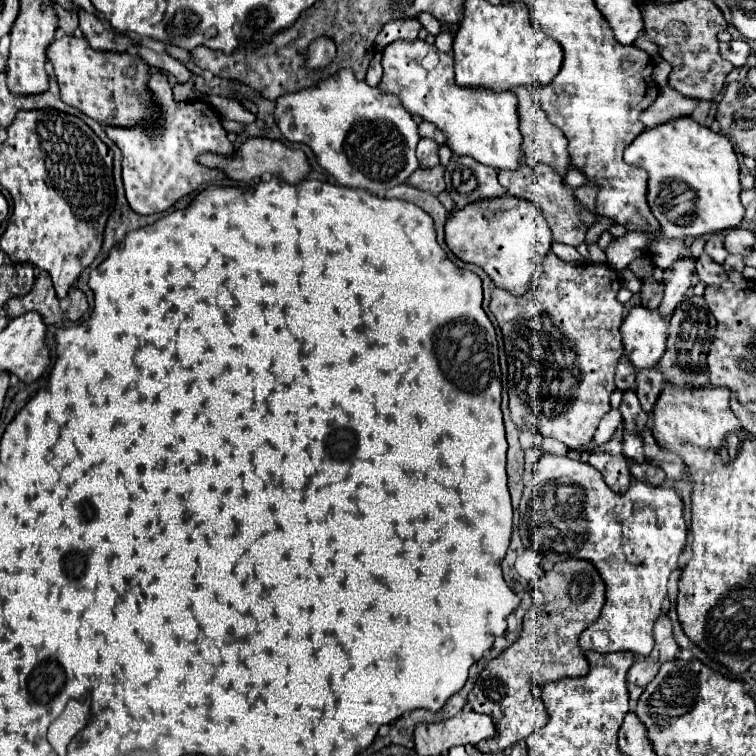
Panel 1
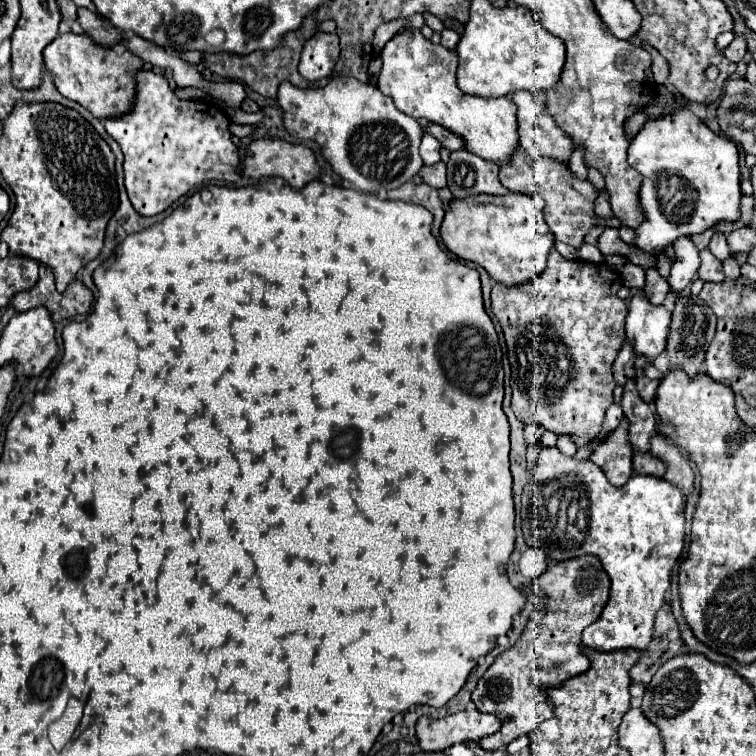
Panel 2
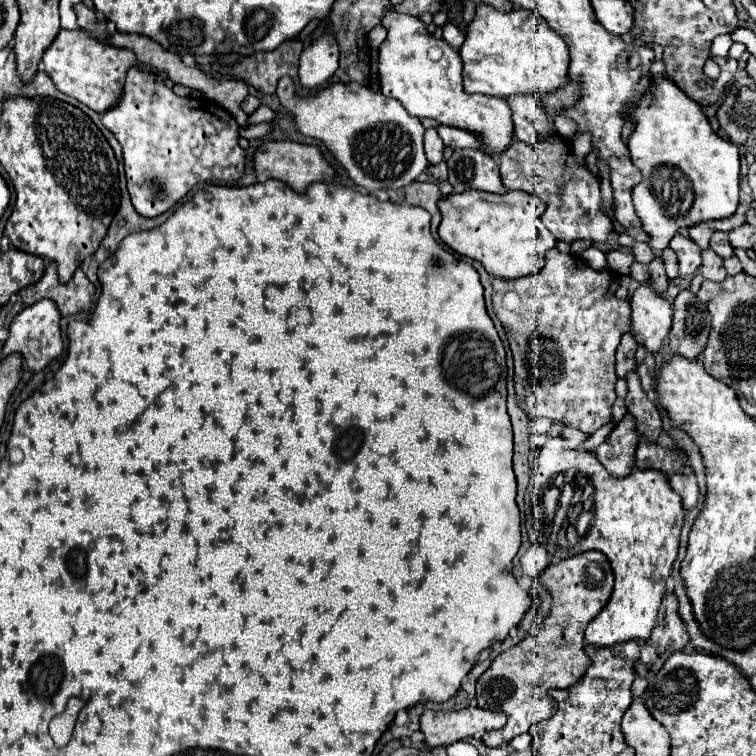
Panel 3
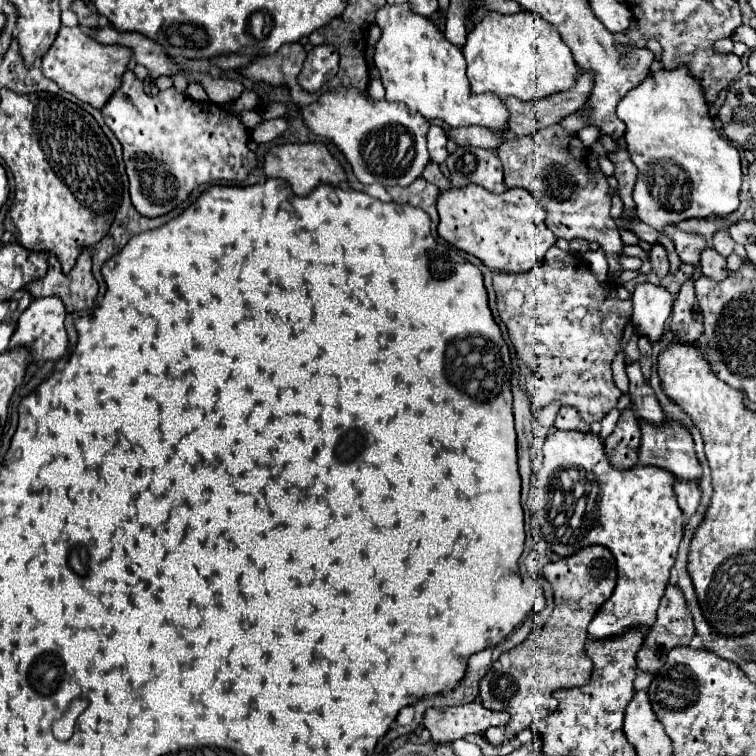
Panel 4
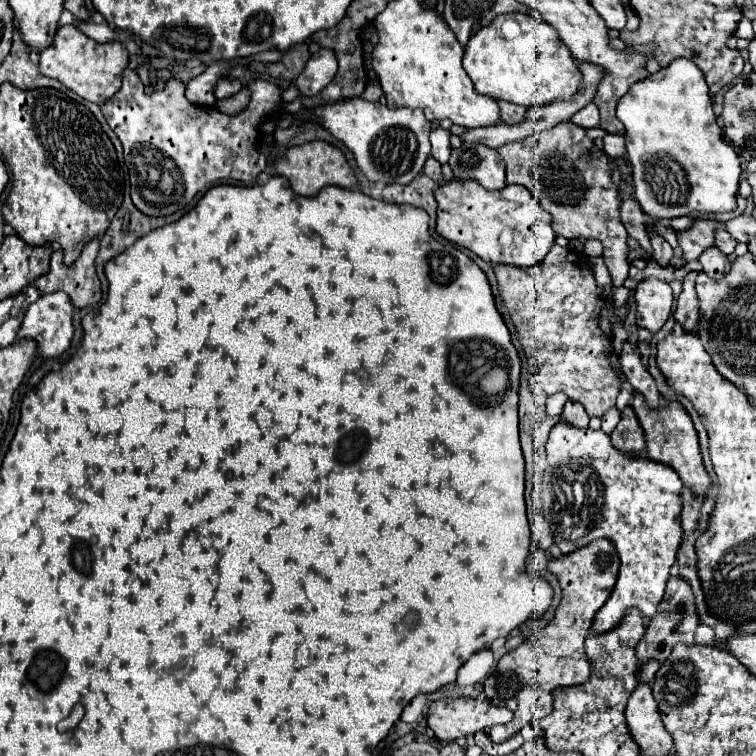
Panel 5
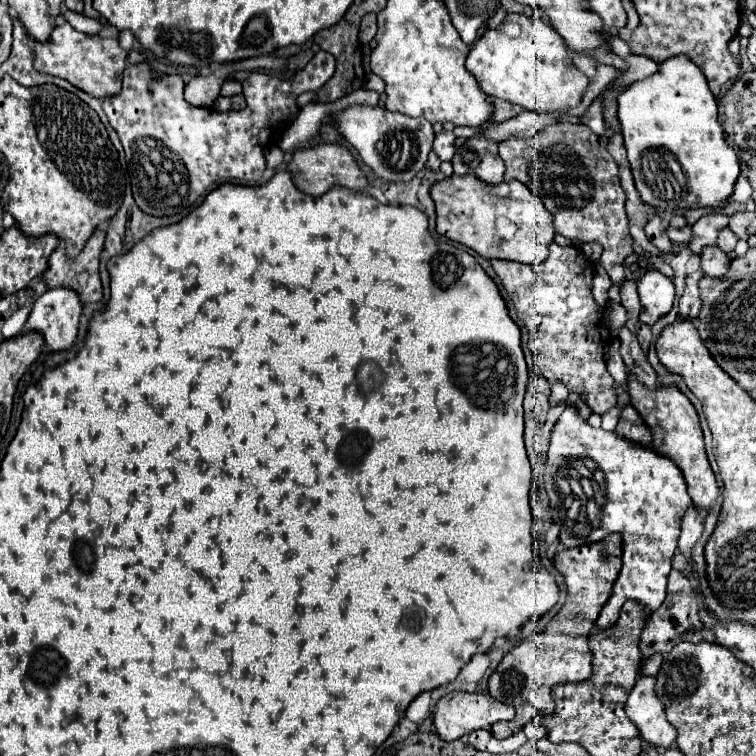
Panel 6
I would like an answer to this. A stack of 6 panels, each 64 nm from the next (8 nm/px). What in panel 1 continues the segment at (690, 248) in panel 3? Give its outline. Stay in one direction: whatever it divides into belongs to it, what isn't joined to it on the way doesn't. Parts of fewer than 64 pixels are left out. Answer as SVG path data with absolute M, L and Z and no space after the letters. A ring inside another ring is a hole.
M688 252L688 256L682 256L676 260L676 264L664 272L664 300L658 306L662 316L670 316L674 308L684 300L686 290L692 286L692 274L696 270L696 258Z

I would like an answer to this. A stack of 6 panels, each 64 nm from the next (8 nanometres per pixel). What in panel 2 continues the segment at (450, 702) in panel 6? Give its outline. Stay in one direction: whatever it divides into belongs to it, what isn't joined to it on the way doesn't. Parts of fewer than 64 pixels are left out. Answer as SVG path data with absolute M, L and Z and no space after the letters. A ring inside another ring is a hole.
M464 710L444 718L420 716L416 724L416 736L422 750L436 752L446 750L456 742L478 742L482 736L498 732L500 722L502 720L498 720L498 716L484 714L480 710Z

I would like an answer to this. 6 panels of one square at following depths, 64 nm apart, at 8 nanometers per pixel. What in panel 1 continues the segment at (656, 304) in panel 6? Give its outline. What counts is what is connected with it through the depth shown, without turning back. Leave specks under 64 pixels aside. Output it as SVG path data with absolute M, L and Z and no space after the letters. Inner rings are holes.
M634 306L622 322L624 350L636 368L652 368L666 350L668 320L658 310Z

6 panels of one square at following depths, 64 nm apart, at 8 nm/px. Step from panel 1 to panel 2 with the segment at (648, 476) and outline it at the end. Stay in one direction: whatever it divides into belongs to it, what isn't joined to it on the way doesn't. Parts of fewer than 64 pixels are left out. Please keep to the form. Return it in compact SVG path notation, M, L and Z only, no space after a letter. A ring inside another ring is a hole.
M634 452L634 472L662 478L666 474L666 464L652 452Z

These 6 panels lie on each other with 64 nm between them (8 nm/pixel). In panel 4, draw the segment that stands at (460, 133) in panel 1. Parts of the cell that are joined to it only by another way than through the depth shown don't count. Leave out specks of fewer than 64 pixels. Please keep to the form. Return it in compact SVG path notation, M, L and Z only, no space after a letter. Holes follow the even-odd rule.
M408 2L386 4L376 12L376 24L382 30L382 38L376 44L374 64L380 72L386 100L402 102L412 112L420 112L428 120L440 118L450 126L506 128L508 110L502 100L492 94L470 92L462 50L430 18L414 14Z

